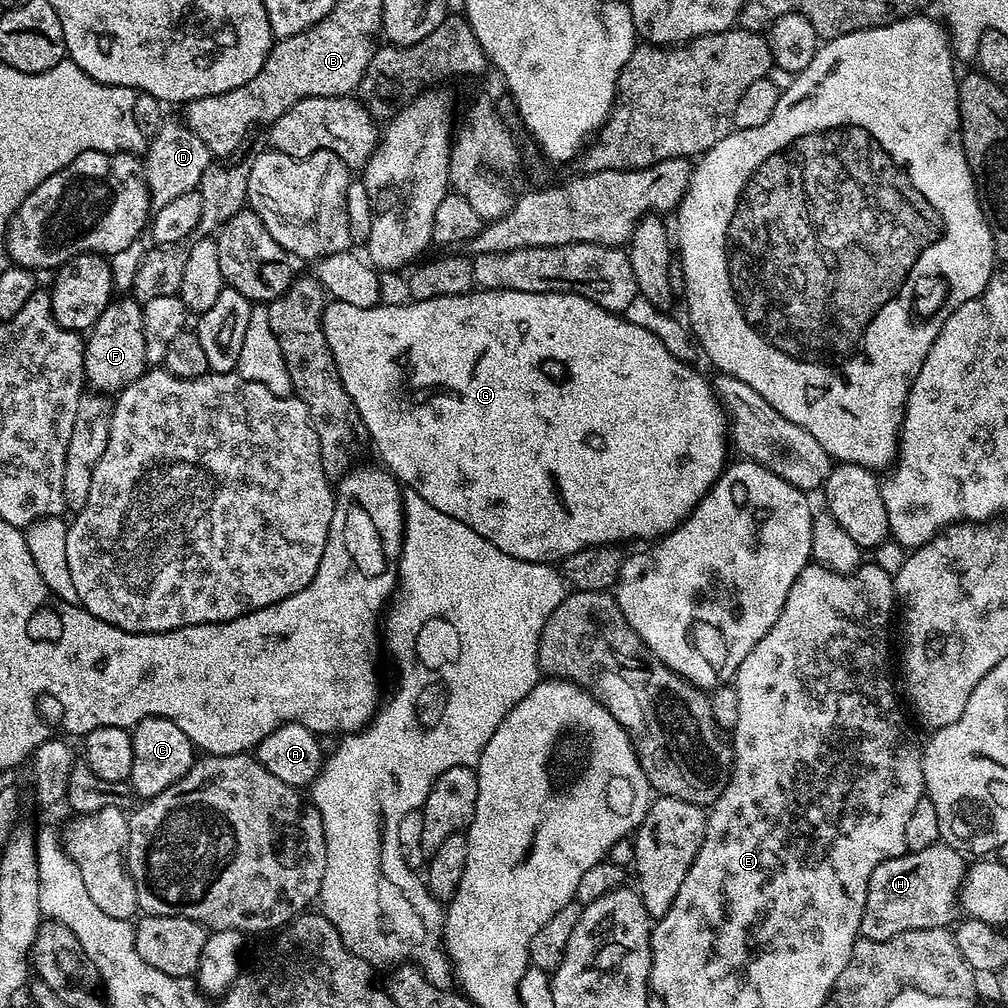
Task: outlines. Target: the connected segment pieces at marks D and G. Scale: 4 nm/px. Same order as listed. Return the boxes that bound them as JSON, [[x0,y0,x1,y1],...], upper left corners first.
[[142,119,214,209],[324,288,730,564]]

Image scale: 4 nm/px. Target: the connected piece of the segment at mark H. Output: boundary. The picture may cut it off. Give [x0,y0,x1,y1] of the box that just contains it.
[860,842,965,940]

